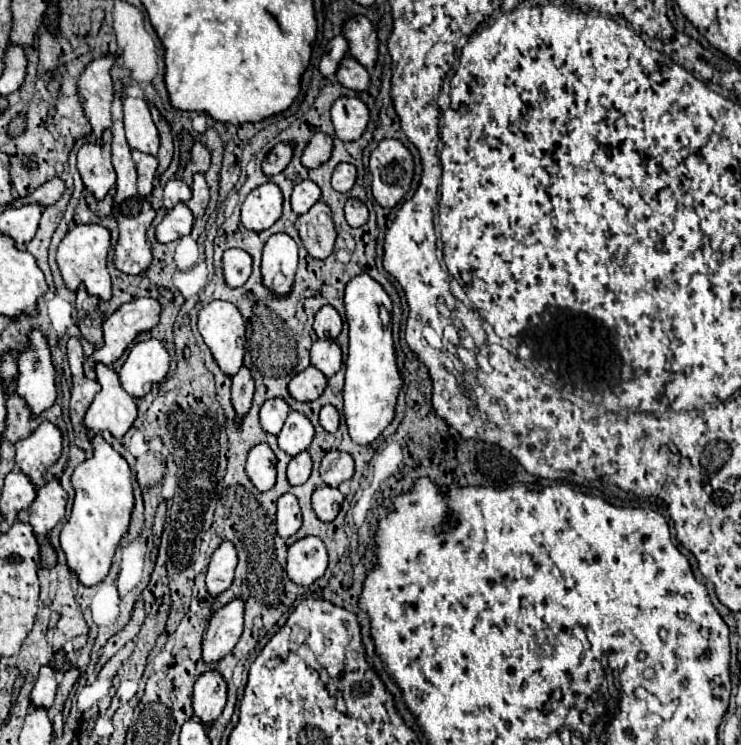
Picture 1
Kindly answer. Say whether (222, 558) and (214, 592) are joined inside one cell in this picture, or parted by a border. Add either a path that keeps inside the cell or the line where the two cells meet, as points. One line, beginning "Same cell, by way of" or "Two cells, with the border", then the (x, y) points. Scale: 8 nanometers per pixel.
Same cell, by way of (210, 583)

